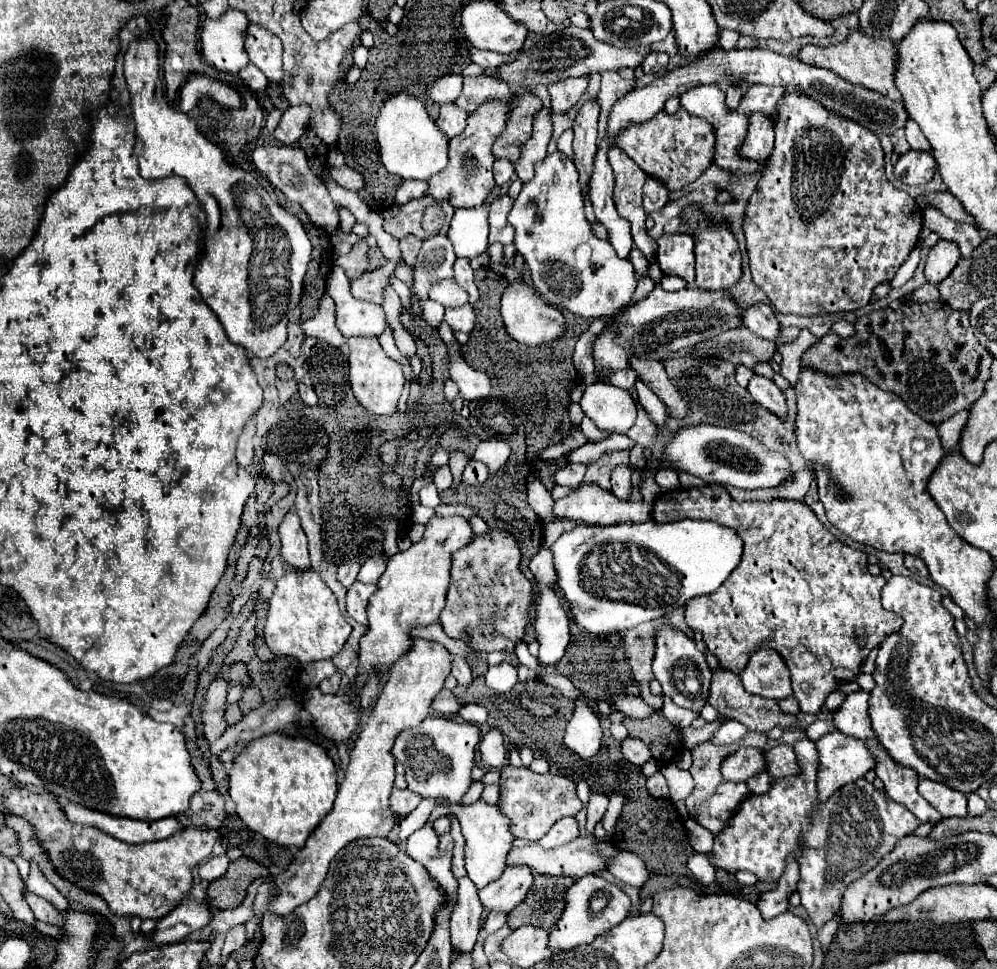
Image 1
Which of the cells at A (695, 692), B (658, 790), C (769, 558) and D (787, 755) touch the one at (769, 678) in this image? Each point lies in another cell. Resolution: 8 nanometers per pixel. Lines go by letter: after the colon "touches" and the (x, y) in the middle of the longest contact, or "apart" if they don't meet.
A: apart
B: apart
C: touches (782, 659)
D: apart

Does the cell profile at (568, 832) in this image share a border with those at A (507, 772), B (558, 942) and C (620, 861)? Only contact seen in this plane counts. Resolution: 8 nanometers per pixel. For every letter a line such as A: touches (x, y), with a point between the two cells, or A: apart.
A: touches (552, 824)
B: apart
C: apart

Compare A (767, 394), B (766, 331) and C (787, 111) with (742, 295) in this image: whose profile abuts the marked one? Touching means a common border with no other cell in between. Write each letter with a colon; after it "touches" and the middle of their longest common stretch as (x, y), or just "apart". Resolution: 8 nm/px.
A: apart
B: touches (756, 303)
C: touches (762, 291)

